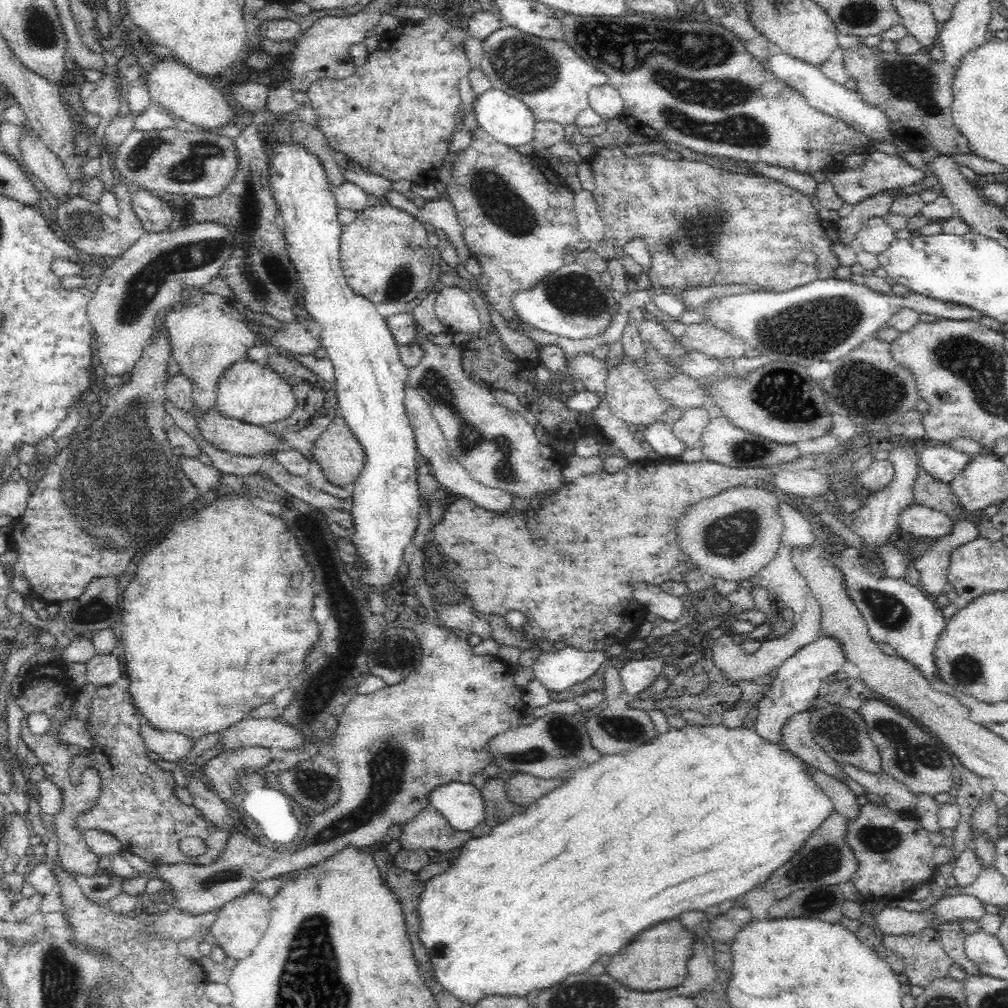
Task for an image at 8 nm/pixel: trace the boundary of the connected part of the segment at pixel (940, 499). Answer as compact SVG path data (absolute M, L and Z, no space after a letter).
M921 461L917 462L916 476L911 486L911 493L915 503L944 511L954 517L954 520L965 513L965 511L961 511L960 508L955 506L955 498L950 485L936 477L932 477L922 467Z

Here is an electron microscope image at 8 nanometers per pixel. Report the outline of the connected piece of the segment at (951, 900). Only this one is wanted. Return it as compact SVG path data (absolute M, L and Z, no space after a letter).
M956 894L942 898L932 909L940 915L938 922L954 921L956 919L972 918L979 920L986 914L986 906L982 901L969 894Z

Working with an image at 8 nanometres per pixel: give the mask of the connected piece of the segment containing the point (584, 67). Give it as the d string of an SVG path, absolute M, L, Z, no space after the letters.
M500 27L483 40L481 69L488 75L492 87L505 94L521 99L532 112L536 121L553 121L566 127L589 108L589 91L596 86L608 83L608 75L578 56L565 40L538 38L514 27Z

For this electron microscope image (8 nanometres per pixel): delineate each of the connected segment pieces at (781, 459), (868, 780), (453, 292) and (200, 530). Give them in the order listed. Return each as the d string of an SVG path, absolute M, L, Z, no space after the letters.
M724 415L713 416L708 426L703 430L699 446L704 459L727 467L744 470L746 468L765 468L791 464L800 458L800 450L796 443L781 443L746 432L734 426Z
M844 764L844 771L863 788L880 796L884 805L890 810L903 813L905 810L915 810L918 804L918 795L914 794L906 784L896 780L888 773L868 774L861 770L856 770L849 764Z
M458 286L445 287L438 294L435 313L440 324L448 327L452 334L478 334L482 322L476 304Z
M228 492L228 494L216 496L212 502L206 501L202 506L194 508L192 512L184 514L182 520L168 526L166 534L162 534L162 538L158 538L158 542L154 542L154 546L150 550L146 550L146 554L138 562L138 568L130 580L130 585L126 586L122 592L123 602L119 623L122 629L118 641L121 642L120 646L123 648L124 658L126 658L125 676L130 679L128 692L135 700L134 705L139 710L139 714L146 716L148 723L160 730L180 732L198 740L206 734L220 733L229 726L240 722L250 716L251 711L263 704L270 703L276 694L285 689L291 689L291 680L306 669L304 666L306 658L314 650L316 642L320 640L320 626L312 618L314 598L316 598L316 594L312 590L312 582L314 582L312 566L308 564L304 550L300 548L288 523L278 516L272 516L272 514L256 508L252 504L250 496L238 496L238 494Z

